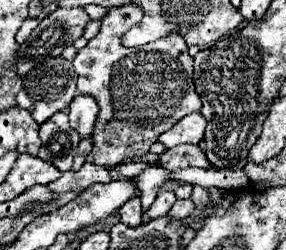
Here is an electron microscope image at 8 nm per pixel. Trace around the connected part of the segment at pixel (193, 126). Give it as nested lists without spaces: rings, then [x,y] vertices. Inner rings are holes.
[[[190,113],[182,121],[178,121],[170,131],[160,135],[160,143],[164,147],[176,147],[182,143],[200,143],[204,137],[206,119],[200,113]]]

